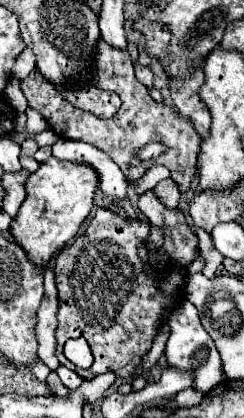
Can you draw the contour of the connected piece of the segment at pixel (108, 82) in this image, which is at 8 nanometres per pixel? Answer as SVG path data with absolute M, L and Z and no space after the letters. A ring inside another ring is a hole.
M103 40L97 44L95 52L95 68L93 68L95 84L103 90L113 90L121 98L121 110L111 120L101 120L89 112L83 112L75 108L69 100L61 96L57 88L53 88L51 82L41 78L39 72L31 72L27 80L21 82L21 90L29 100L29 106L45 116L45 120L51 124L51 128L65 138L83 140L93 144L95 148L103 150L113 158L113 162L119 164L127 180L141 178L153 164L163 164L171 170L171 178L181 186L181 190L189 190L191 182L197 176L197 156L201 152L201 136L193 130L191 122L179 114L167 104L159 104L151 98L147 86L143 86L133 72L133 62L129 58L129 52L115 50L107 46ZM149 142L160 142L166 145L167 152L153 160L139 160L137 152L141 146L147 146Z

